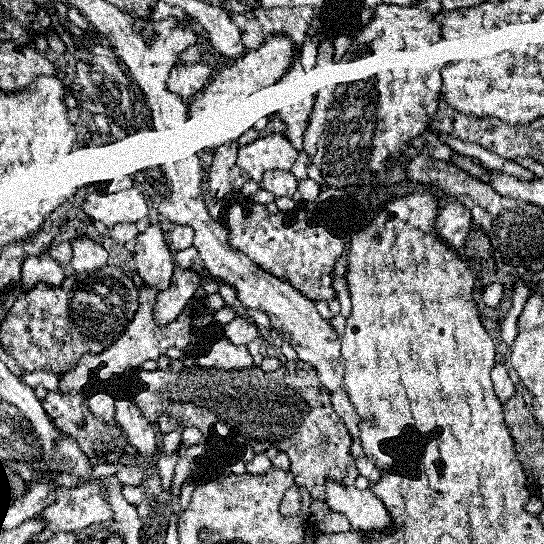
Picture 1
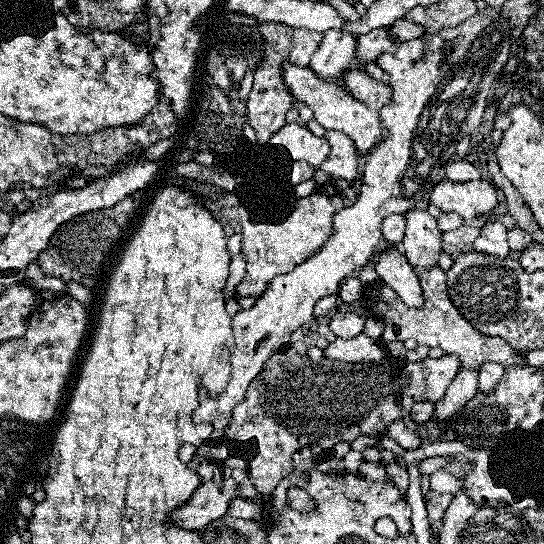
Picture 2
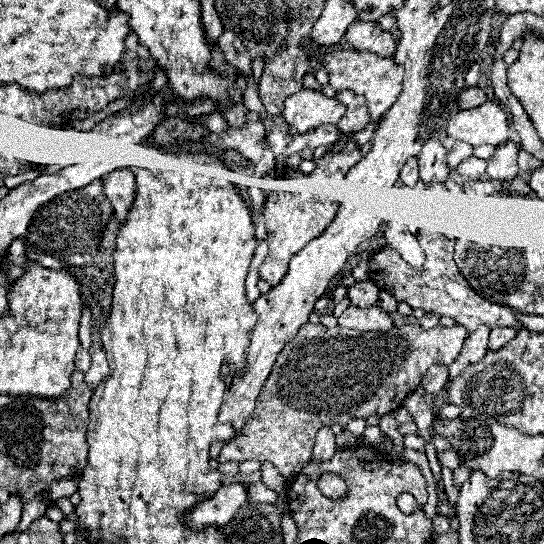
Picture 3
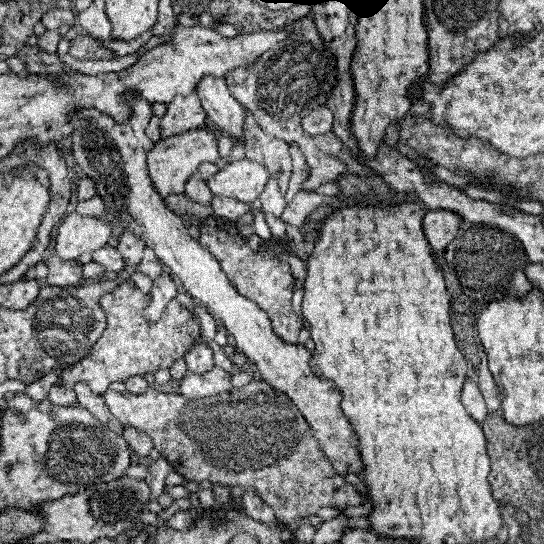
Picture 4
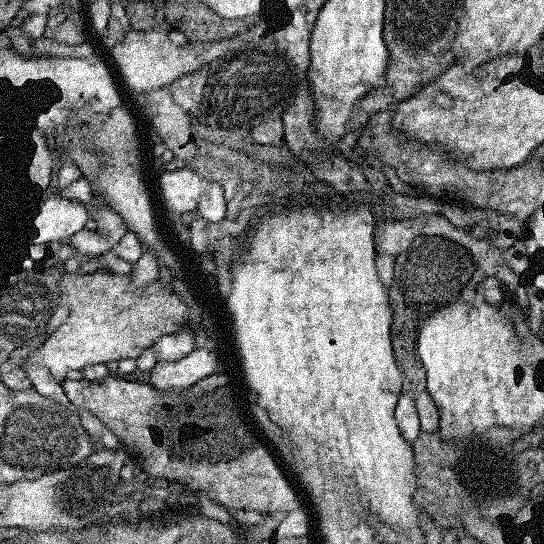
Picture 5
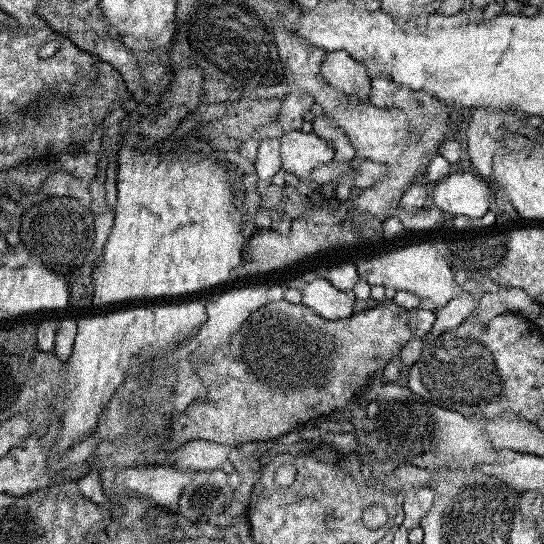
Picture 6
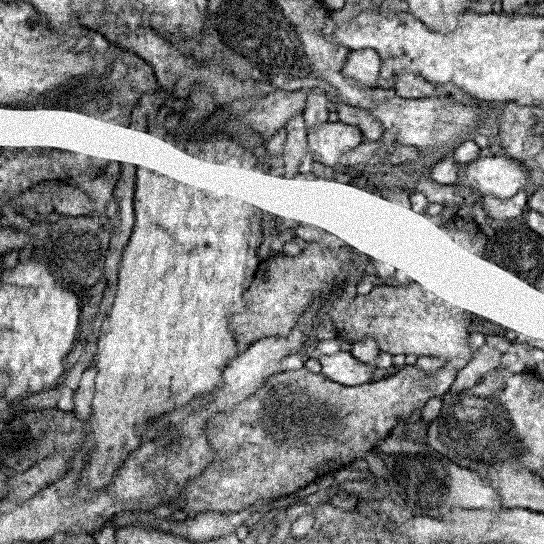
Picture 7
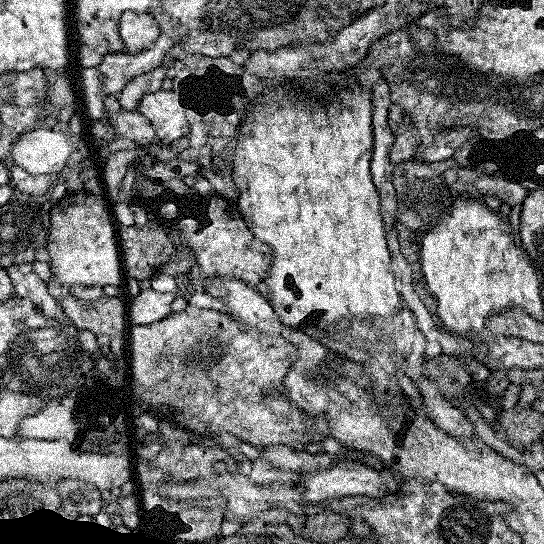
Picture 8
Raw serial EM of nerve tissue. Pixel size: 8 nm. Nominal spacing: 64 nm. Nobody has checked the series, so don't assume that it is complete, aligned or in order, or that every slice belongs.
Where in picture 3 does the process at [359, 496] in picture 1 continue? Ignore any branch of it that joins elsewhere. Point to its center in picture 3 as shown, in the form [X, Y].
[219, 510]

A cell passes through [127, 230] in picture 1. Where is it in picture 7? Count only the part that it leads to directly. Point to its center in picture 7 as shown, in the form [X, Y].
[443, 195]

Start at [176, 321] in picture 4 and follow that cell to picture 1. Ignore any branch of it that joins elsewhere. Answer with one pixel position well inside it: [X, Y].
[142, 341]

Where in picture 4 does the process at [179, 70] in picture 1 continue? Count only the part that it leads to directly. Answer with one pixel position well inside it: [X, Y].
[183, 114]

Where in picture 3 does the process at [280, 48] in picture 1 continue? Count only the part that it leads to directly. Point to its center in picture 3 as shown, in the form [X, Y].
[378, 78]

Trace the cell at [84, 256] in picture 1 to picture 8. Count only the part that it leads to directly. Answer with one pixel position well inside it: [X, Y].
[37, 184]

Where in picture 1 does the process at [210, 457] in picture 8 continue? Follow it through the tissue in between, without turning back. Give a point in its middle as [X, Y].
[250, 543]

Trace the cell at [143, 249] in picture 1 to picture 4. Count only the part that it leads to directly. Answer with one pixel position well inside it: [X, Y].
[131, 250]

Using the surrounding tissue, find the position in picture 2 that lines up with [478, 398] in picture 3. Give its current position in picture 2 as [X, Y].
[464, 428]

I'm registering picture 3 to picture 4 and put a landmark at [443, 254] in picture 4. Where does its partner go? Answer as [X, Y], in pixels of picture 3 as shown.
[115, 213]

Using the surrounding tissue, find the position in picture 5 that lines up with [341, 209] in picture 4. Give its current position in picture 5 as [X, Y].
[288, 219]

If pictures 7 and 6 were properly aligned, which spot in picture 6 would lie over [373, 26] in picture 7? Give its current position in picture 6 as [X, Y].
[348, 26]

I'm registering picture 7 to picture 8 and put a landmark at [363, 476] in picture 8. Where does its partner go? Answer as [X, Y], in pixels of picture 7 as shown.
[129, 537]

